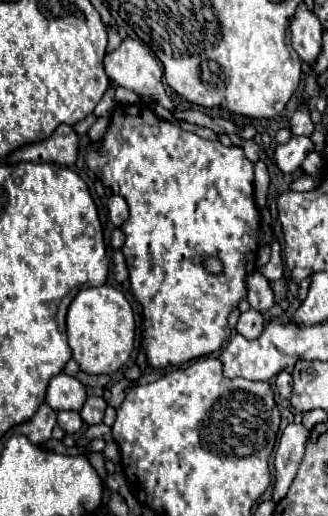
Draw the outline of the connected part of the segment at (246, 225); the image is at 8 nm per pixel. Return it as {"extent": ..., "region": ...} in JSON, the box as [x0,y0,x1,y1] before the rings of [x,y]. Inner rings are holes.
{"extent":[85,103,261,369],"region":[[[119,103],[119,105],[115,105],[111,111],[111,119],[109,119],[109,127],[107,127],[105,135],[87,147],[85,163],[97,175],[97,179],[103,183],[103,187],[113,189],[113,193],[121,195],[129,205],[129,219],[121,225],[121,231],[125,233],[125,245],[121,251],[123,251],[127,267],[129,267],[129,281],[131,281],[133,295],[137,297],[137,301],[143,307],[143,317],[145,317],[143,319],[143,329],[145,329],[143,343],[147,347],[149,365],[155,369],[177,367],[177,365],[183,365],[187,361],[205,357],[205,355],[221,349],[229,341],[229,333],[231,333],[231,329],[227,325],[227,315],[237,307],[237,303],[241,299],[245,299],[245,277],[255,271],[255,259],[257,259],[257,249],[259,249],[257,233],[261,229],[261,215],[259,215],[259,209],[255,209],[255,199],[253,199],[253,163],[249,159],[245,159],[241,147],[225,147],[219,141],[201,139],[199,135],[185,131],[179,125],[157,117],[155,111],[147,103],[133,103],[133,105]],[[209,255],[215,255],[223,261],[221,275],[209,275],[203,269],[203,257],[209,257]]]}

